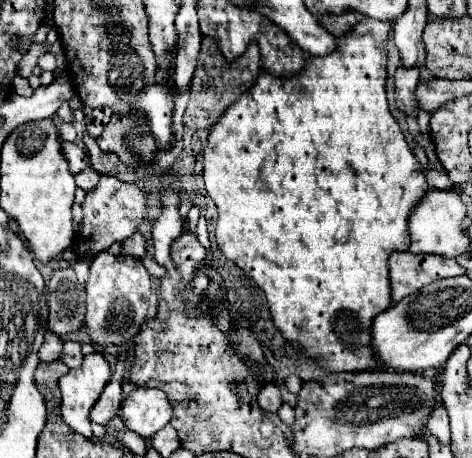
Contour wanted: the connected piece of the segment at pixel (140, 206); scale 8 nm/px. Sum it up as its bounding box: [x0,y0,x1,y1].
[74,174,148,260]

